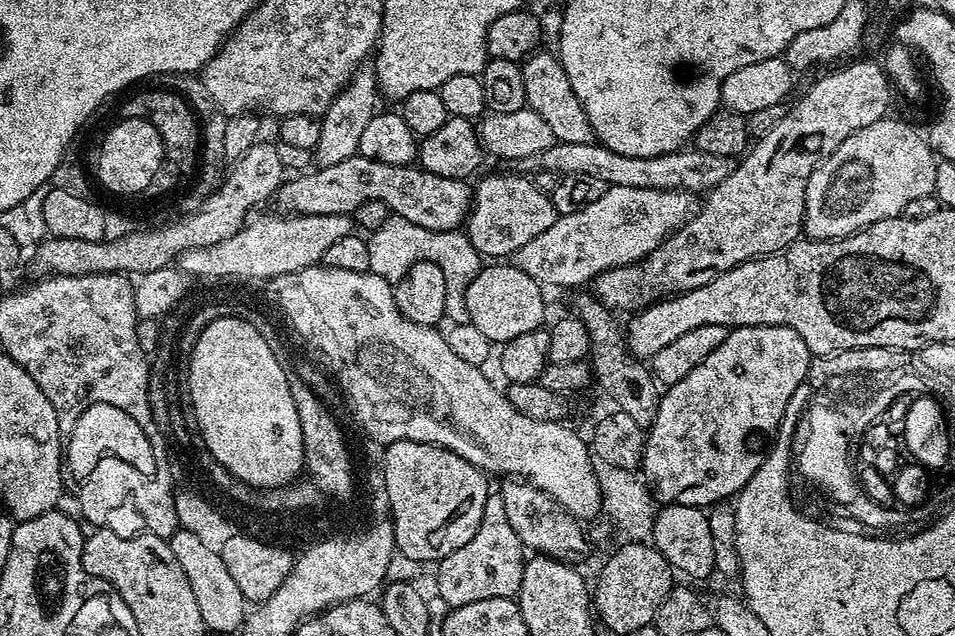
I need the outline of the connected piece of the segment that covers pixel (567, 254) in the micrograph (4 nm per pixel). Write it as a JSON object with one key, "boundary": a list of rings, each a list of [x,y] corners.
{"boundary":[[[611,185],[590,206],[582,206],[576,212],[565,212],[557,215],[554,226],[538,234],[531,242],[526,242],[517,252],[512,253],[510,263],[522,274],[530,274],[541,286],[553,284],[556,288],[576,288],[579,284],[593,281],[610,268],[635,264],[643,261],[645,256],[663,244],[677,228],[688,223],[689,216],[696,211],[698,200],[693,193],[680,190],[662,190],[661,188],[639,188],[638,186]]]}

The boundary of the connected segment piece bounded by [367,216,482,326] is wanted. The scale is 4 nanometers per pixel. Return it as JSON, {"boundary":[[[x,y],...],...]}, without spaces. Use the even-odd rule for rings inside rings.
{"boundary":[[[390,216],[386,223],[369,235],[367,244],[369,271],[389,282],[403,279],[414,262],[424,260],[438,265],[446,279],[445,317],[456,324],[469,325],[469,310],[466,308],[465,296],[469,282],[481,270],[482,258],[479,253],[468,249],[467,237],[463,233],[425,230],[422,226],[407,222],[401,216]]]}

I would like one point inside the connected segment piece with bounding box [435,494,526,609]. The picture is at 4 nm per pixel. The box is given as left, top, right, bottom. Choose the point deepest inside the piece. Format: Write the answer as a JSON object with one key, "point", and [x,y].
{"point":[491,565]}

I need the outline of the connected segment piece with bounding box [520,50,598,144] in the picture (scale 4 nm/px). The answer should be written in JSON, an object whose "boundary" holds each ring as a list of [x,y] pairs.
{"boundary":[[[537,50],[520,64],[522,78],[526,86],[527,107],[536,111],[539,117],[553,130],[557,141],[562,143],[597,143],[596,130],[592,120],[586,114],[578,94],[574,94],[574,86],[570,86],[570,78],[562,66],[559,55],[555,51]]]}

